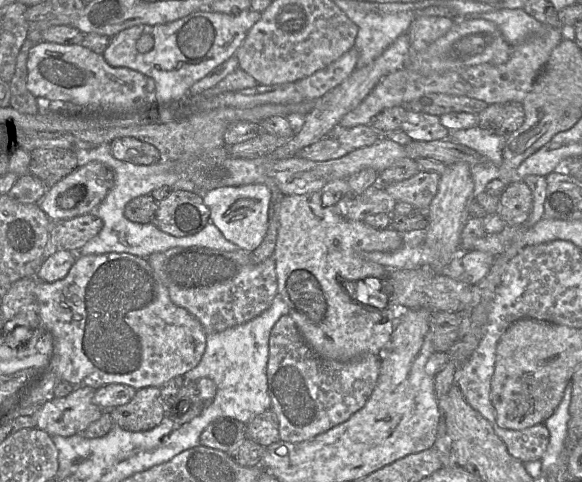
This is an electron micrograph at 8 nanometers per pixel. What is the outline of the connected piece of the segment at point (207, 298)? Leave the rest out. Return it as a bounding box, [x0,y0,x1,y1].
[147,247,278,335]

